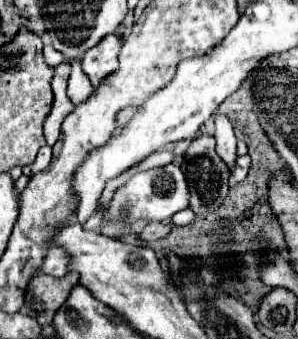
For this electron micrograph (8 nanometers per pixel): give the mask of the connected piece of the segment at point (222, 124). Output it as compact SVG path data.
M215 113L213 119L215 119L215 133L213 133L213 137L217 141L217 155L229 167L233 167L233 163L237 159L237 153L235 153L237 139L235 139L235 133L233 133L233 125L231 125L229 117L223 115L223 113Z

